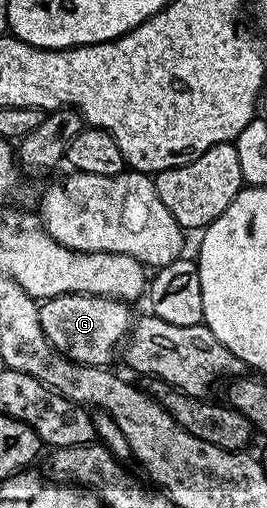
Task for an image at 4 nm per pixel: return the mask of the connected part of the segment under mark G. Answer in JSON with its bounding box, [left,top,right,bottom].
[38,295,135,367]

